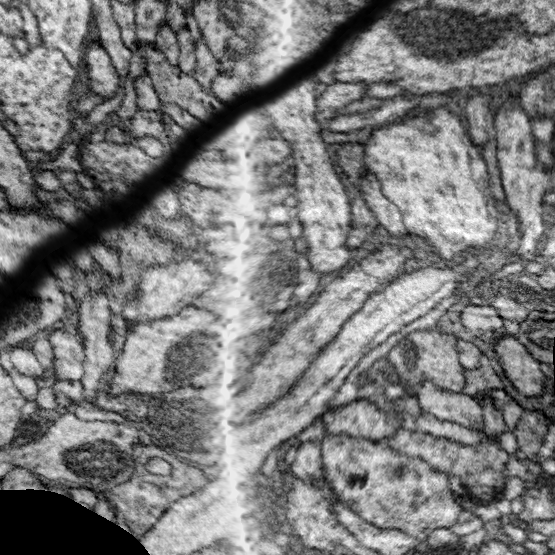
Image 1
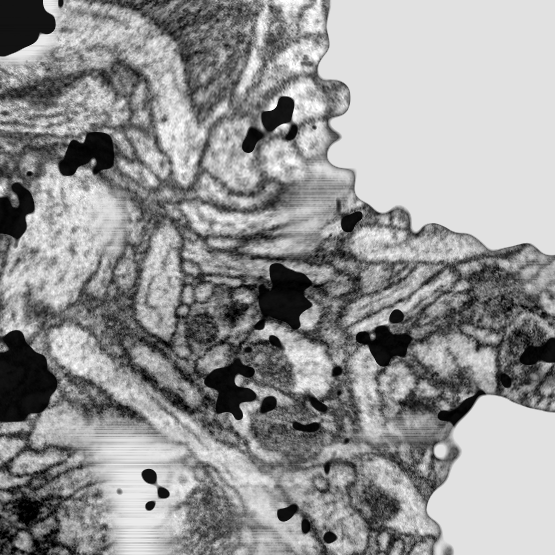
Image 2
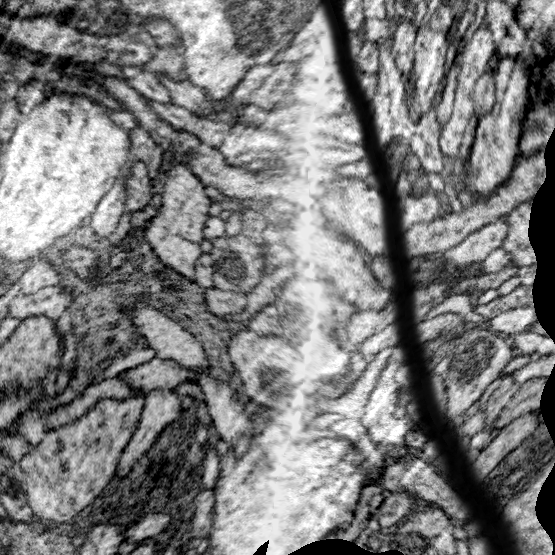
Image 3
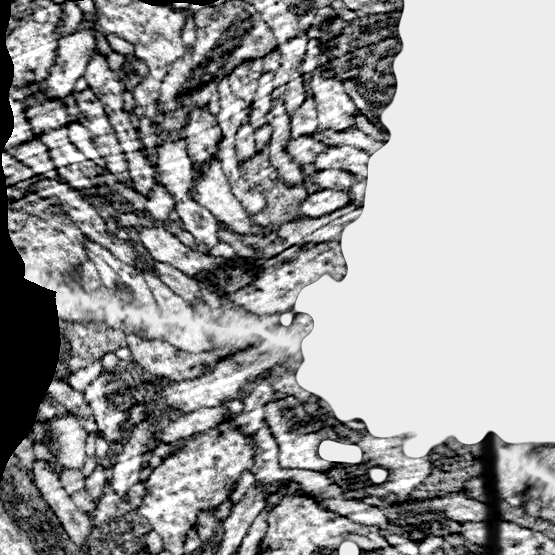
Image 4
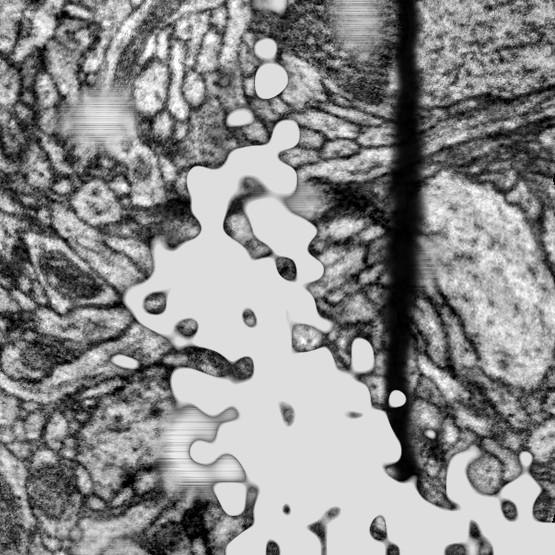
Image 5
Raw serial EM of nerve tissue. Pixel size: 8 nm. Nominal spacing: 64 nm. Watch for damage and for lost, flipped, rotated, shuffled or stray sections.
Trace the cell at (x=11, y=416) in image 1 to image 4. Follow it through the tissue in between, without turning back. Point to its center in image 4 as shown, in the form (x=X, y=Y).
(x=201, y=476)

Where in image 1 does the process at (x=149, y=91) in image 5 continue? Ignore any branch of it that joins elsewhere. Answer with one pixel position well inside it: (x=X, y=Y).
(x=103, y=77)

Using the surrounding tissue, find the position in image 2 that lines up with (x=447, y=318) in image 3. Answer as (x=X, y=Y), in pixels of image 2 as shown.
(x=489, y=291)

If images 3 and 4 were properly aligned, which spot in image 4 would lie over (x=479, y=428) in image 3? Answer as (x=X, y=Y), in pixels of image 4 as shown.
(x=83, y=465)

